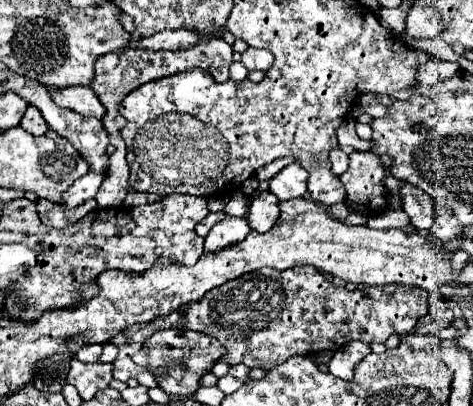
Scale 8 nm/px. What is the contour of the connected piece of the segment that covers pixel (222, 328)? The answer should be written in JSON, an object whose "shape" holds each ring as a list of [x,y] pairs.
{"shape":[[[311,265],[283,271],[265,267],[211,289],[201,301],[181,305],[181,309],[167,317],[157,317],[151,323],[137,323],[123,329],[113,337],[119,347],[119,355],[113,361],[113,377],[129,381],[145,371],[135,365],[131,357],[141,349],[147,335],[167,327],[187,327],[213,335],[221,343],[229,343],[227,355],[221,357],[227,365],[245,363],[247,367],[269,371],[273,365],[279,365],[293,355],[313,355],[329,349],[337,351],[351,341],[363,341],[367,345],[373,341],[385,343],[391,333],[409,333],[415,323],[427,315],[427,301],[429,293],[415,285],[385,285],[347,291],[345,287],[327,281],[325,275]]]}

